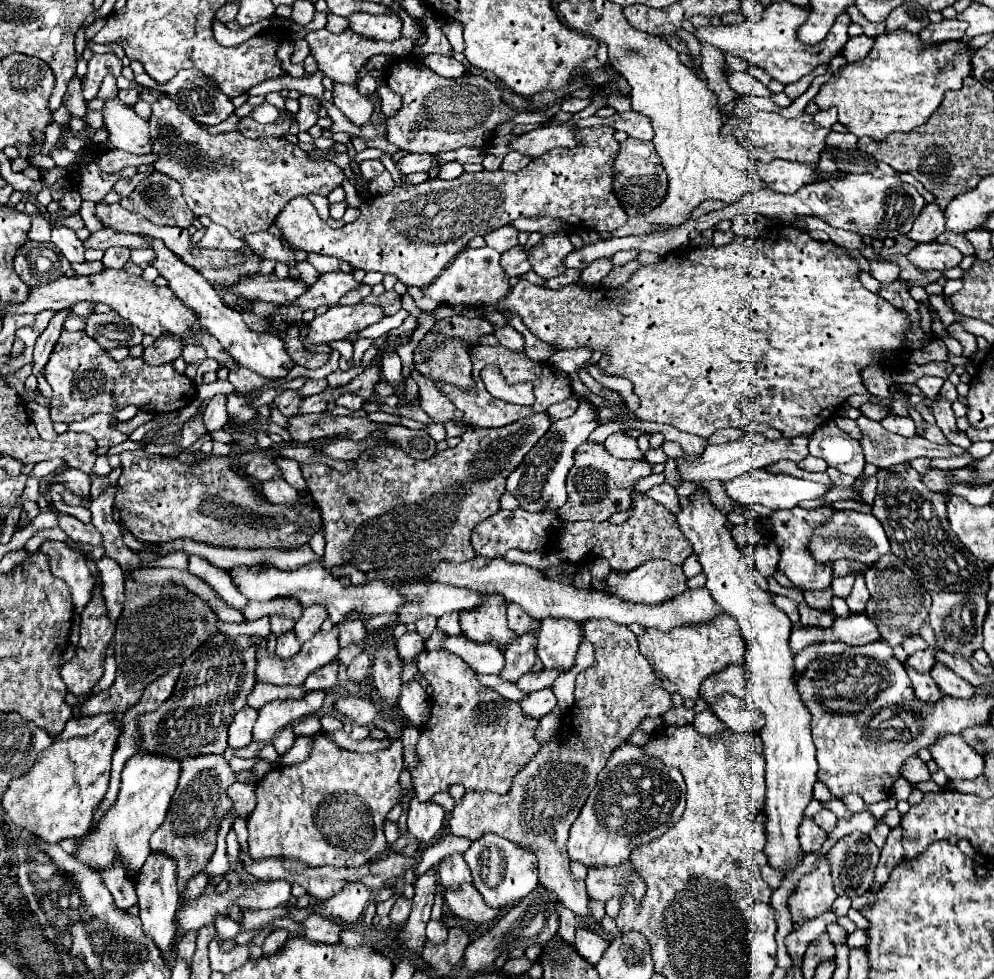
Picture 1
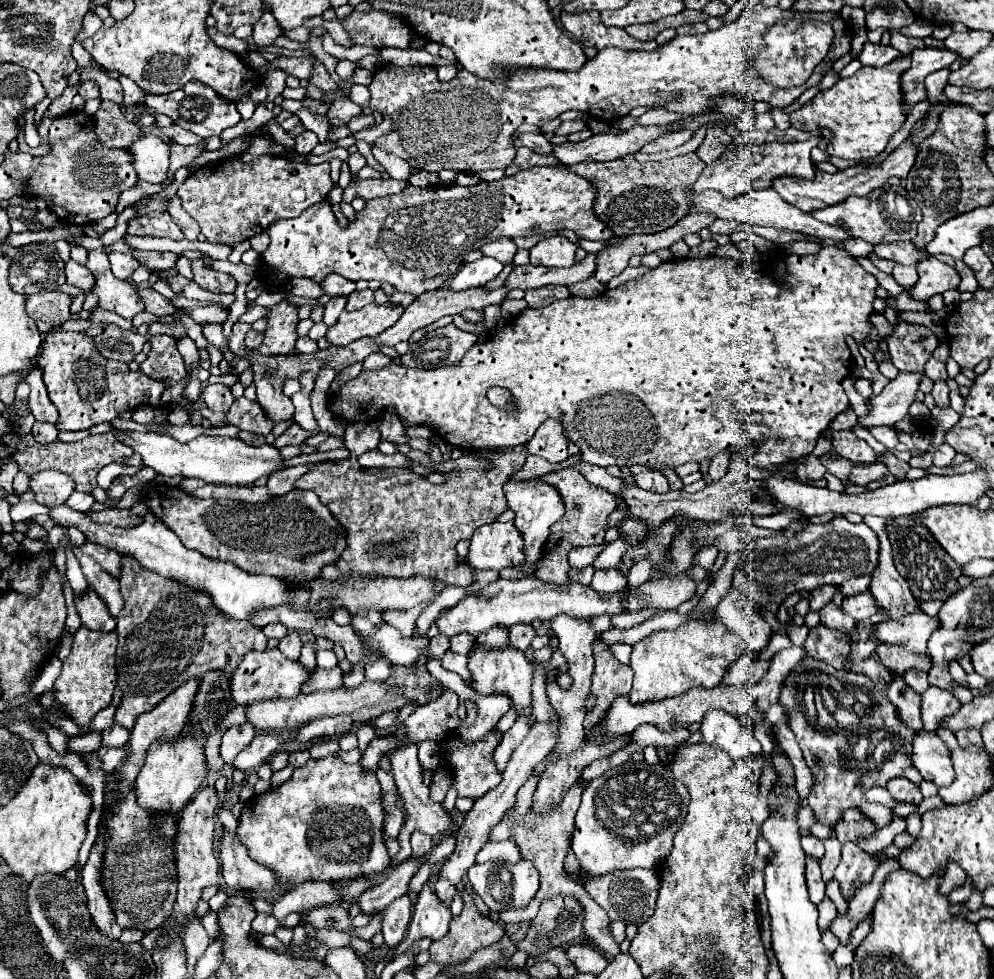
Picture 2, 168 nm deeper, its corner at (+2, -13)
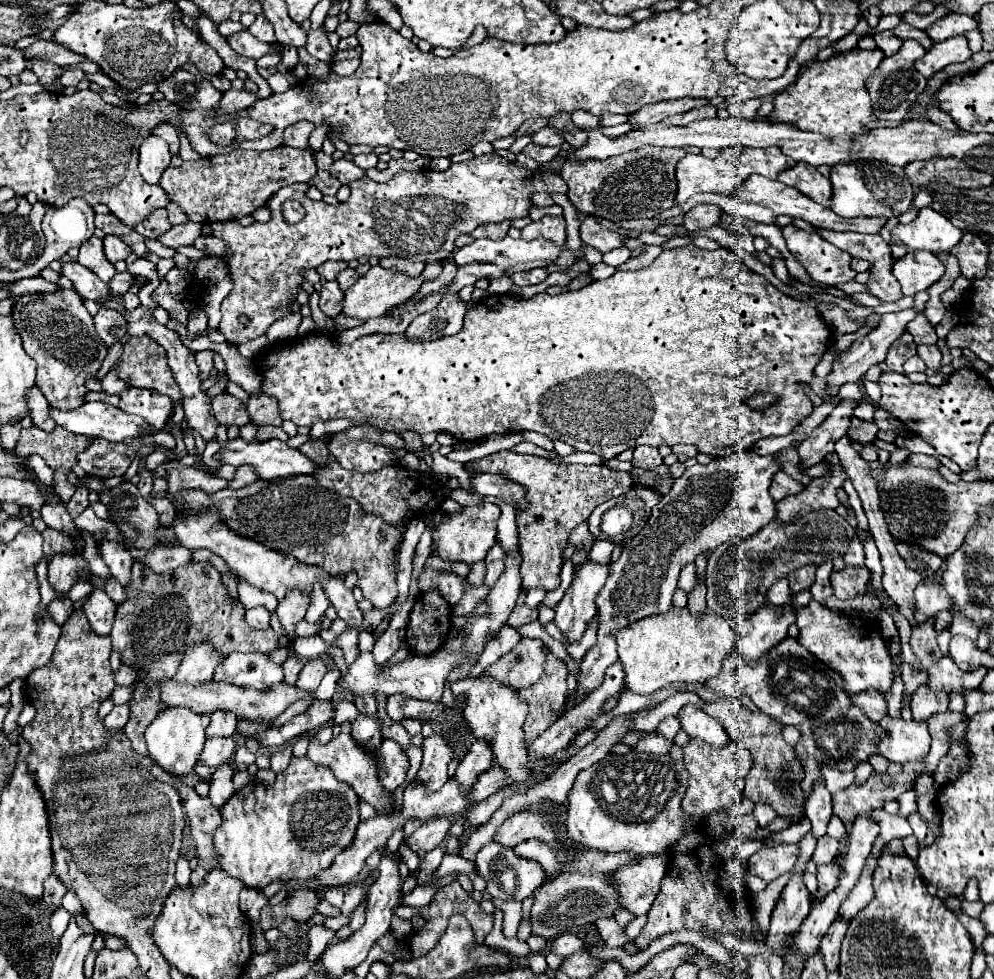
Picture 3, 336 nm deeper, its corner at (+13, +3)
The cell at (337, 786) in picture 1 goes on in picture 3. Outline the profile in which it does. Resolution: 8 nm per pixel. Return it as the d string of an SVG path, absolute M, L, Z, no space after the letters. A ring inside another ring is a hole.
M293 756L287 770L279 772L275 784L247 784L237 790L221 808L223 824L215 832L215 848L221 854L221 868L239 878L247 888L261 890L273 880L303 882L355 840L359 826L359 796L337 780L331 768Z

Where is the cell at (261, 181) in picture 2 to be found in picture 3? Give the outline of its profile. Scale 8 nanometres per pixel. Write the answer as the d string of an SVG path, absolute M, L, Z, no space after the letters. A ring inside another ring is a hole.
M279 146L263 152L237 148L229 154L183 162L179 168L169 166L159 180L159 186L183 208L191 222L213 224L251 216L257 208L265 206L279 188L295 182L309 182L315 174L317 166L311 148Z

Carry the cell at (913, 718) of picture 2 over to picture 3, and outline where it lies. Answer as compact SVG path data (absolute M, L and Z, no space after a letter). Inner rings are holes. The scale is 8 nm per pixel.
M869 688L865 692L857 692L855 696L851 696L853 704L863 708L863 712L867 712L867 716L873 722L881 722L887 716L887 700L885 694L877 688Z

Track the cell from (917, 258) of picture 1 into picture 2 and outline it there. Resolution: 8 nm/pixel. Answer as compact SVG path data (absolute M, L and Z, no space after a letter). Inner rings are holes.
M926 258L918 262L918 274L920 274L920 280L914 288L908 290L908 294L910 298L920 302L926 302L930 300L930 296L942 294L946 290L954 290L960 284L958 272L936 258Z

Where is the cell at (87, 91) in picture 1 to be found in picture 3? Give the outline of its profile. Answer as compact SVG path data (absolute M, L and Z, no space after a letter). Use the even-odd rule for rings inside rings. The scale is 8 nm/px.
M79 68L65 70L63 76L61 76L61 82L63 82L63 86L77 86L83 80L83 76L85 76L85 72L79 70Z

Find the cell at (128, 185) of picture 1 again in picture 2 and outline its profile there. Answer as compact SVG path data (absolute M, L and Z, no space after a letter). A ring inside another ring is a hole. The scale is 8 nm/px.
M200 140L198 144L192 144L192 146L180 146L180 144L172 144L170 146L170 174L168 174L168 180L174 176L174 172L186 164L190 164L192 160L196 160L202 152L206 150L206 140Z

